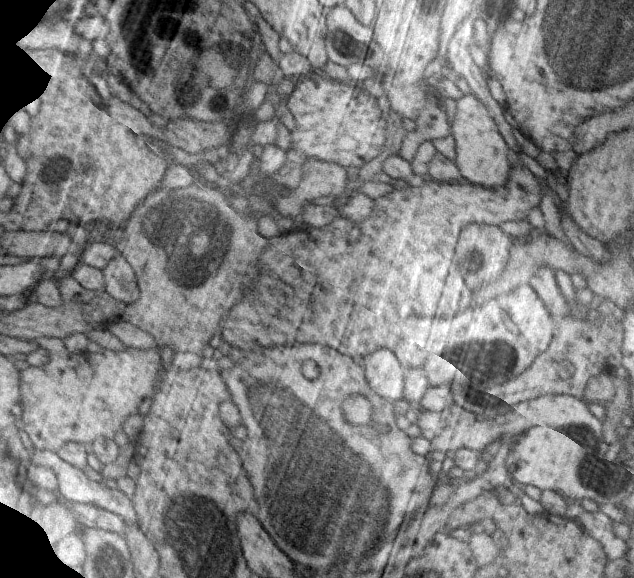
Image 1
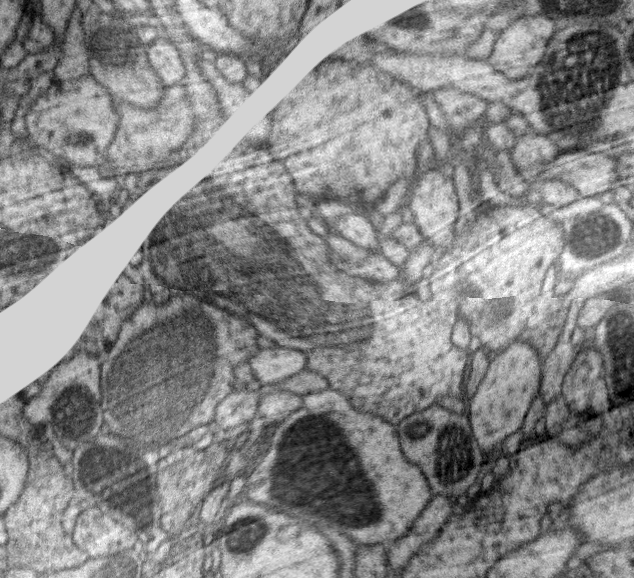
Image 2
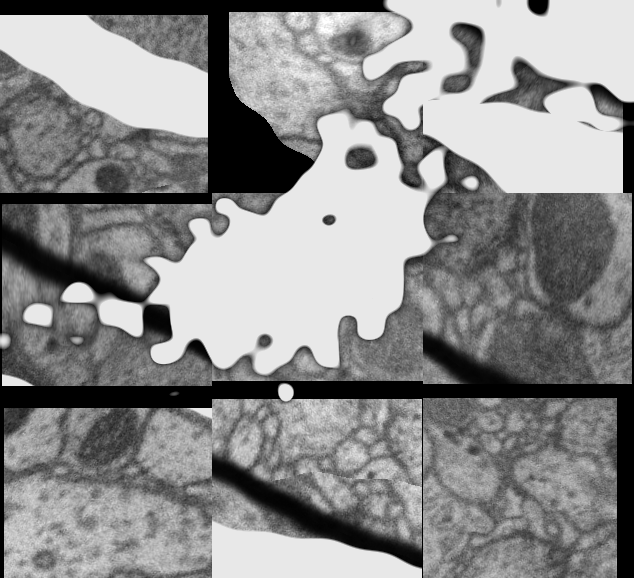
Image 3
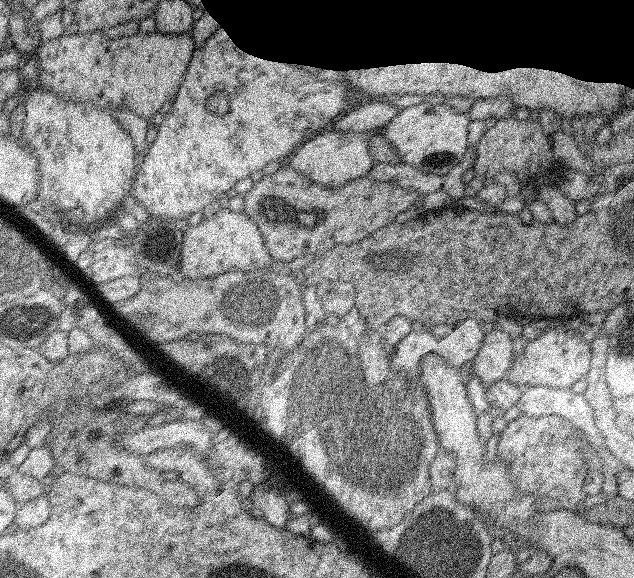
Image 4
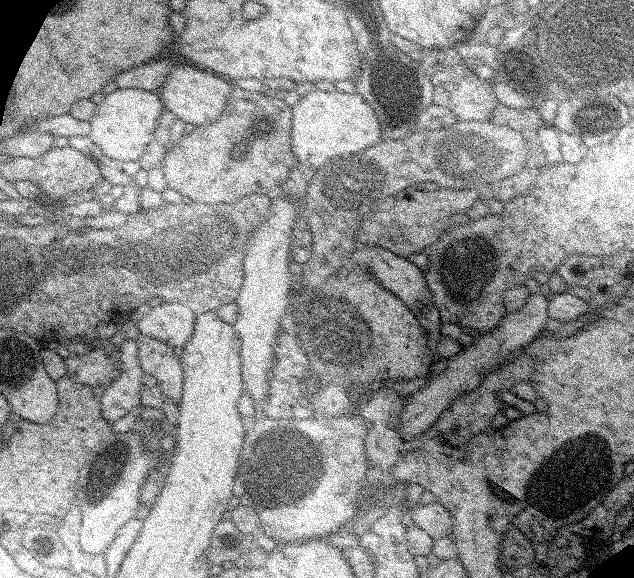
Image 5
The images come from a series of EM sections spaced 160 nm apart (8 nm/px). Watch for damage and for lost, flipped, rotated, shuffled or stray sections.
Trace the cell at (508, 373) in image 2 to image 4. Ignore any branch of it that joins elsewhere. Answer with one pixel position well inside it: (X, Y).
(233, 239)

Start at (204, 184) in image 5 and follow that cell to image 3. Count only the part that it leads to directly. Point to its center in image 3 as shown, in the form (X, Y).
(106, 418)

